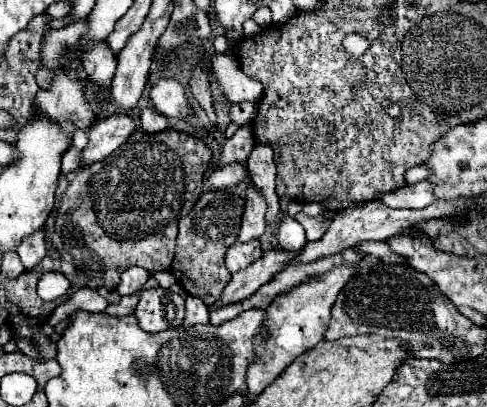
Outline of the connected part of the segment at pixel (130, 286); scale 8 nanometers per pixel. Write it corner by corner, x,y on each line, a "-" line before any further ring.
128,267
122,273
122,281
116,287
116,291
120,295
134,295
136,291
140,291
144,287
144,283
150,279
150,273
142,267

